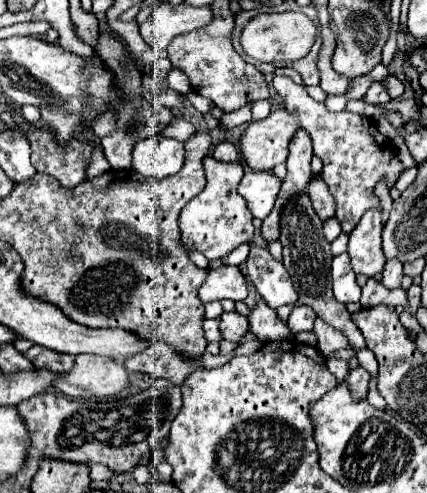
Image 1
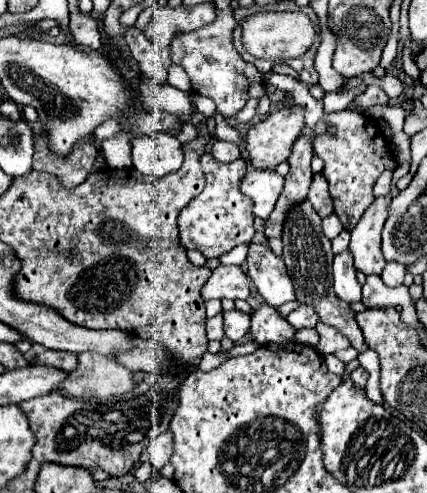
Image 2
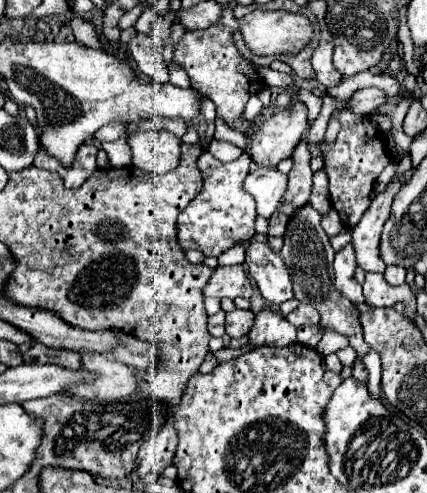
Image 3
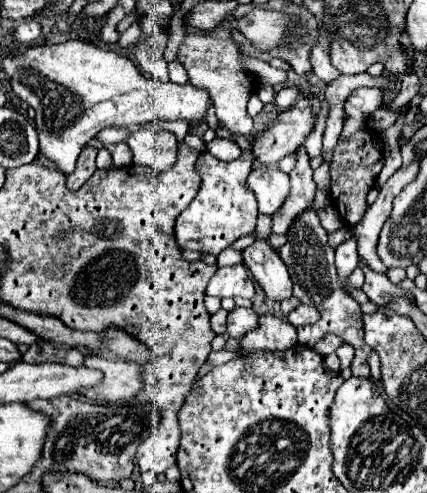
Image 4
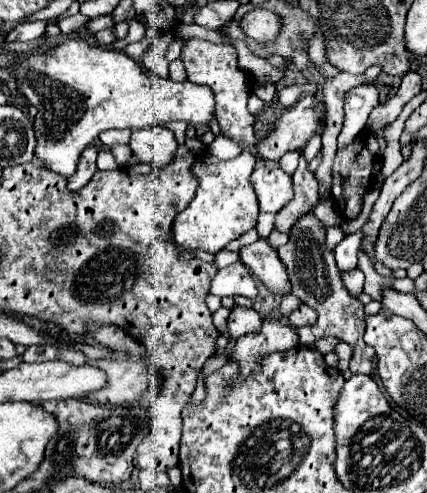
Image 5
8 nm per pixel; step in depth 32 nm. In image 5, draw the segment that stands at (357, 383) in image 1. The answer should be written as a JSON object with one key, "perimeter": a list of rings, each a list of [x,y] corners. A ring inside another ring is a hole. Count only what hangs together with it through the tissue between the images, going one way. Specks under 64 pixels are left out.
{"perimeter":[[[308,212],[292,226],[288,236],[290,236],[288,244],[280,246],[278,254],[288,270],[288,276],[292,282],[292,294],[298,296],[304,304],[312,306],[318,312],[316,326],[298,332],[300,342],[304,346],[310,346],[312,342],[316,342],[324,336],[336,336],[354,348],[350,372],[352,374],[370,374],[374,348],[370,348],[364,342],[364,326],[366,326],[364,310],[362,310],[364,306],[356,298],[348,296],[346,288],[342,286],[340,272],[338,272],[336,262],[334,262],[334,250],[330,250],[326,246],[326,230],[320,226],[320,220],[312,212]]]}

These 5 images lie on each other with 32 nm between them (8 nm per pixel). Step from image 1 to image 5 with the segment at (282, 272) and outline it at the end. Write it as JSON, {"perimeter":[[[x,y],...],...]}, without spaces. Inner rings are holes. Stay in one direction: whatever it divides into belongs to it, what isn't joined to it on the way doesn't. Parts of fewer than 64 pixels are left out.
{"perimeter":[[[254,242],[240,250],[244,266],[278,298],[292,290],[286,268],[278,258],[278,252],[268,242]]]}

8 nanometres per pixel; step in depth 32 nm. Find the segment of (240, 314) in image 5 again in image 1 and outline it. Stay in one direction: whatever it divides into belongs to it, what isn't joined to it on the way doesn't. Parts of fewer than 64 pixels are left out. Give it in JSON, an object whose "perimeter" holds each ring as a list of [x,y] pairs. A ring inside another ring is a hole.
{"perimeter":[[[224,312],[220,316],[220,332],[222,332],[222,340],[230,340],[238,344],[242,336],[248,332],[248,318],[240,316],[238,312]]]}

